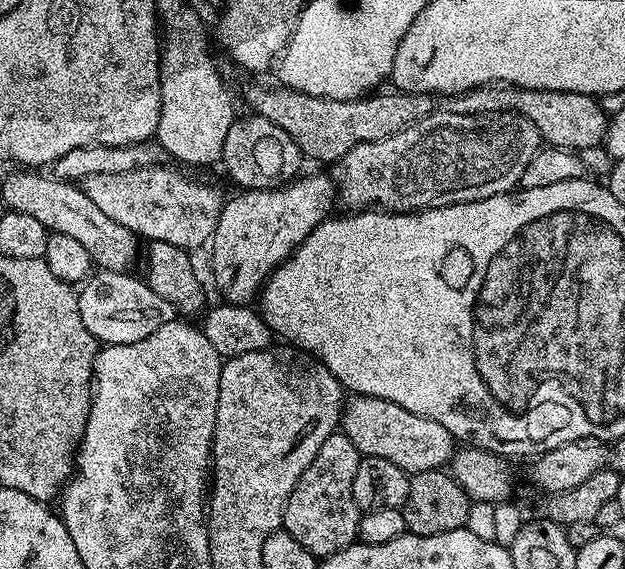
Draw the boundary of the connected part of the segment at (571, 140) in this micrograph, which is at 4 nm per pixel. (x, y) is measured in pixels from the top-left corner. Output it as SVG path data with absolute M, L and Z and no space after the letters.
M492 85L490 87L474 87L463 95L447 97L442 100L441 107L445 111L456 111L462 115L478 115L490 117L508 111L514 115L525 117L525 121L531 122L533 129L537 129L540 140L548 147L563 147L567 151L584 153L590 147L595 147L604 142L607 137L609 124L608 112L603 112L603 107L598 98L593 95L582 95L572 91L550 91L549 89L525 89L524 87L509 87L506 85Z

